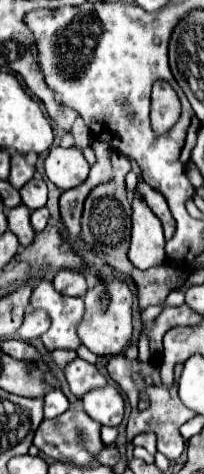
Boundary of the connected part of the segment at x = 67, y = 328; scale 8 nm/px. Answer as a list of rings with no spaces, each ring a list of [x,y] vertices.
[[[42,280],[30,298],[32,308],[42,308],[48,312],[52,326],[42,336],[48,350],[76,350],[82,342],[76,334],[76,328],[84,316],[84,300],[60,296],[48,280]]]

